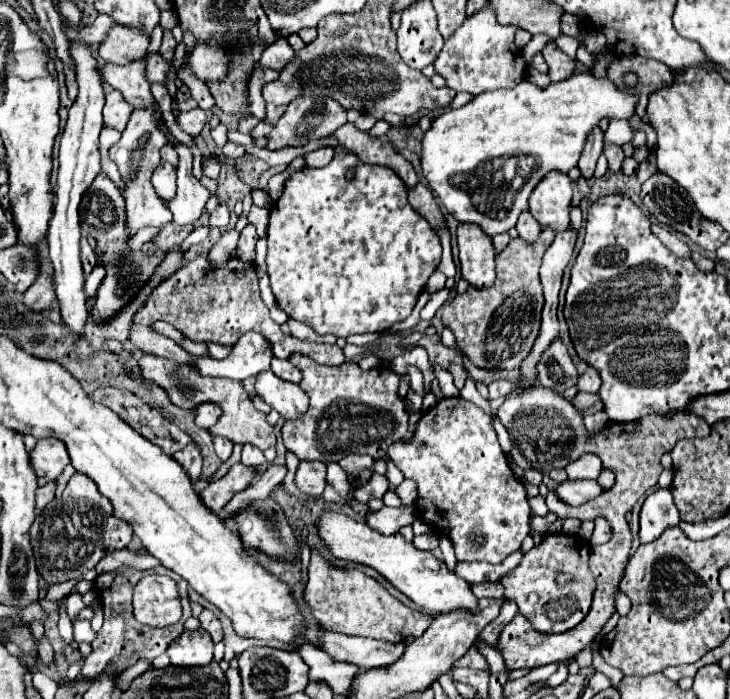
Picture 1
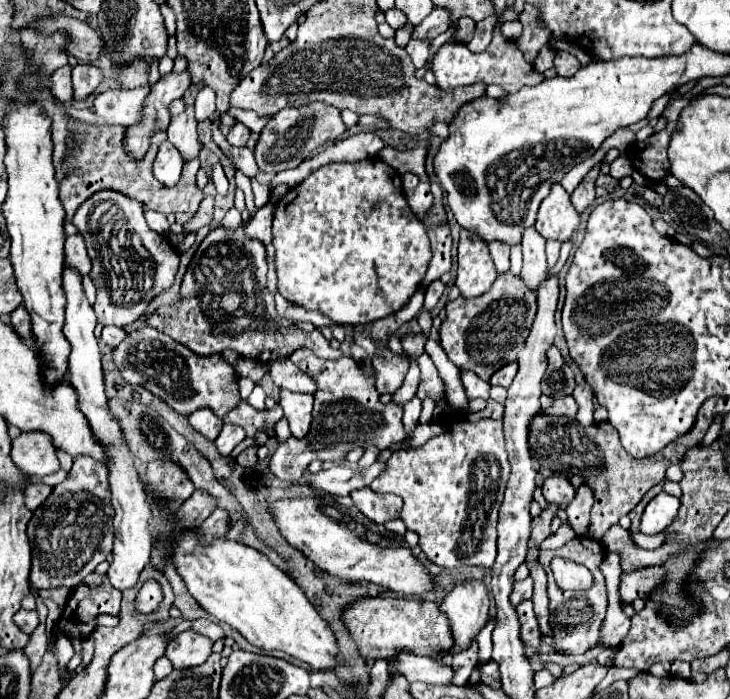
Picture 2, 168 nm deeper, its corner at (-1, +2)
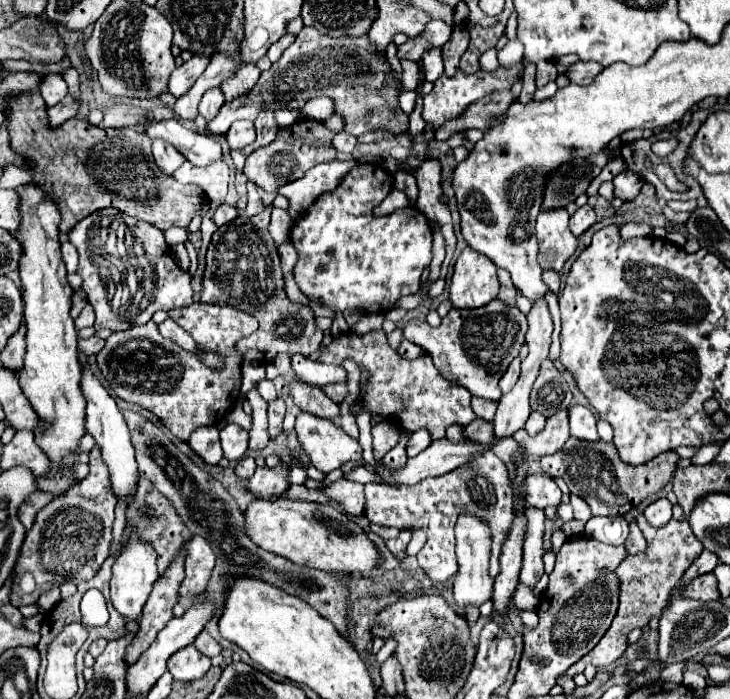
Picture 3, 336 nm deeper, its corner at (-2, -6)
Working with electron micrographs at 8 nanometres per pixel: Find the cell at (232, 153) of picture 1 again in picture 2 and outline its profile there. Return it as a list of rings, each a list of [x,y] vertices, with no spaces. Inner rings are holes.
[[[237,123],[237,125],[231,127],[231,131],[229,131],[229,135],[227,135],[227,141],[229,141],[231,145],[235,145],[235,147],[245,147],[249,135],[251,135],[251,131],[249,131],[243,123]]]

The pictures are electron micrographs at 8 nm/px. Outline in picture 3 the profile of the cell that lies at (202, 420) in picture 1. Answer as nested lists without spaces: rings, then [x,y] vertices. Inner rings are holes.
[[[208,425],[208,429],[196,429],[190,439],[188,445],[210,465],[218,465],[222,459],[222,447],[220,447],[220,429],[216,425]]]

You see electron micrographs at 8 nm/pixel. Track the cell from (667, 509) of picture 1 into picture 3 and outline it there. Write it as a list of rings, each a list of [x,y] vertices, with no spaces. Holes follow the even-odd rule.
[[[662,497],[654,503],[650,503],[644,511],[644,517],[646,521],[652,525],[652,527],[660,527],[660,525],[666,525],[670,519],[672,519],[672,503]]]

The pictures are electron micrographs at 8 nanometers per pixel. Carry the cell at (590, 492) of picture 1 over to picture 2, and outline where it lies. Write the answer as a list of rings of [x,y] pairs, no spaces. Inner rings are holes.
[[[549,475],[541,481],[541,493],[549,503],[557,505],[567,505],[575,497],[575,487],[569,483],[567,477],[563,475]]]

